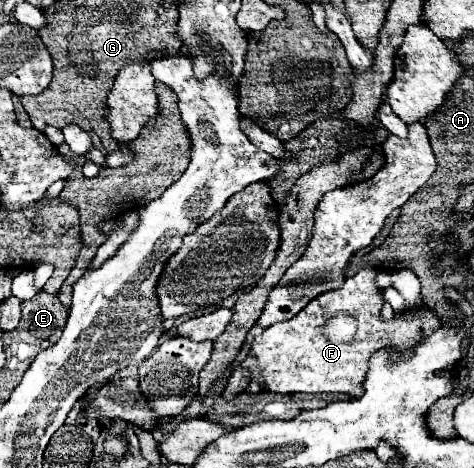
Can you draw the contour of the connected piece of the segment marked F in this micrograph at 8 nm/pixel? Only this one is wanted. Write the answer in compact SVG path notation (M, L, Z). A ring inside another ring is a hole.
M364 268L364 270L360 270L356 276L346 278L346 282L344 282L344 286L342 286L340 290L320 294L318 298L312 300L312 304L308 304L304 310L300 310L294 318L290 318L290 320L286 320L286 322L278 322L278 324L266 328L260 336L254 338L254 342L252 342L252 352L254 352L254 356L256 356L256 362L258 362L260 368L262 368L262 384L264 384L266 390L278 392L278 394L294 394L294 392L308 392L308 394L314 394L314 392L344 392L344 394L350 394L350 396L354 396L354 398L360 398L360 396L364 394L362 382L364 382L364 376L366 376L366 372L368 372L368 360L370 360L370 356L372 356L374 352L378 352L378 350L382 350L382 348L388 348L388 350L394 350L398 358L400 358L400 354L402 354L402 358L406 358L406 360L412 358L412 348L414 348L420 340L424 340L426 336L430 336L436 328L440 328L440 318L438 318L434 312L426 310L426 314L424 314L422 318L416 318L416 320L412 320L412 318L404 320L404 316L400 316L400 314L394 316L392 320L382 320L382 314L380 314L380 312L382 312L382 296L380 296L380 292L378 292L378 288L376 288L376 276L378 272L379 270L376 270L376 268Z

